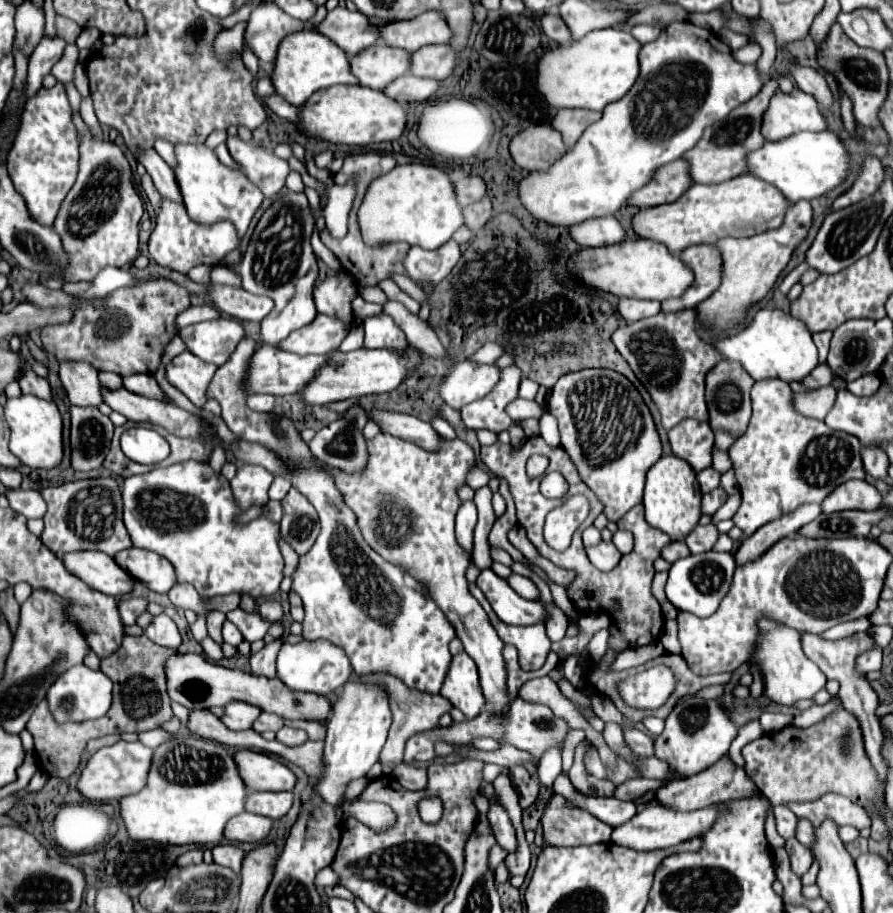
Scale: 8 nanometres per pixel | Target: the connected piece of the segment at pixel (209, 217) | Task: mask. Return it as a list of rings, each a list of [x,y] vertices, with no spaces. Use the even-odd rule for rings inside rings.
[[[177,144],[175,146],[175,156],[179,166],[175,168],[175,176],[185,200],[185,208],[187,214],[191,214],[191,218],[199,224],[215,224],[215,222],[223,222],[229,220],[235,224],[239,240],[243,238],[243,234],[247,232],[247,226],[255,214],[255,210],[261,206],[263,202],[263,194],[257,186],[253,186],[245,174],[241,170],[233,170],[223,166],[215,152],[209,150],[205,144]]]

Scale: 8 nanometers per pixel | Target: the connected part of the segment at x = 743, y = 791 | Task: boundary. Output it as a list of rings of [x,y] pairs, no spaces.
[[[727,754],[719,762],[715,762],[715,766],[709,766],[707,770],[703,770],[703,772],[691,776],[691,778],[669,782],[669,784],[661,786],[657,790],[657,800],[659,800],[661,806],[673,808],[673,810],[699,810],[703,806],[711,806],[711,804],[717,804],[717,802],[747,798],[755,792],[757,792],[757,786],[747,778],[747,774],[741,766],[733,764],[733,760]]]

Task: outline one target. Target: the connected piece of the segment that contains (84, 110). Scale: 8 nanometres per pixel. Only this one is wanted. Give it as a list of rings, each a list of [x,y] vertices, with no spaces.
[[[91,94],[87,96],[87,98],[83,98],[81,100],[81,116],[83,116],[83,120],[87,122],[87,126],[91,128],[91,132],[97,136],[97,138],[103,138],[103,134],[101,134],[101,126],[99,126],[99,122],[97,122],[97,118],[95,118],[95,112],[93,112],[93,102],[91,102]]]

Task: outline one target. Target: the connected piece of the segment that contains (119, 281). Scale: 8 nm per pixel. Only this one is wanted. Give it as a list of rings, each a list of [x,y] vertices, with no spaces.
[[[109,266],[109,268],[103,268],[97,274],[97,278],[93,278],[93,286],[85,294],[79,294],[79,296],[85,300],[95,300],[95,298],[103,298],[103,296],[111,294],[117,288],[133,286],[135,282],[137,282],[137,278],[129,270]]]

